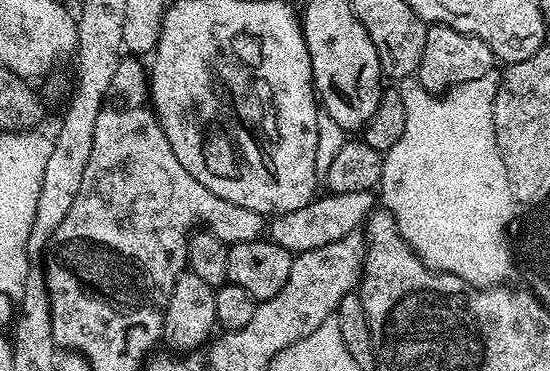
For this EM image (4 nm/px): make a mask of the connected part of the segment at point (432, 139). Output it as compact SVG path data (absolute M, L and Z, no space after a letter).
M490 72L487 76L479 76L479 80L467 80L467 84L459 84L452 90L446 90L444 94L438 96L430 94L429 91L421 87L420 82L416 80L405 80L400 83L399 89L403 96L403 108L407 108L407 124L403 124L403 136L399 136L399 140L395 144L391 144L389 150L384 151L383 161L381 164L381 180L379 183L379 202L384 209L395 220L395 224L399 228L401 238L408 244L409 249L413 253L421 257L421 261L426 266L430 266L432 270L440 270L447 274L454 274L469 283L470 280L485 280L485 276L477 278L475 276L475 252L483 252L477 250L475 246L461 246L461 240L483 240L483 208L485 208L485 186L501 186L501 178L507 176L507 168L503 168L503 160L499 156L499 148L495 140L495 124L493 123L493 101L497 95L497 83L499 81L496 73Z

